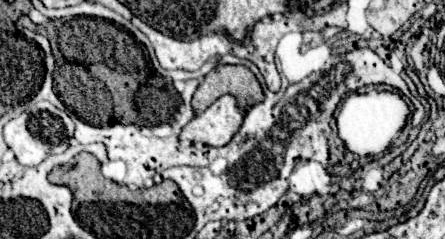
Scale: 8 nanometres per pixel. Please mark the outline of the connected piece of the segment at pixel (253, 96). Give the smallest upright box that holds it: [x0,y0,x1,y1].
[192,65,264,111]

